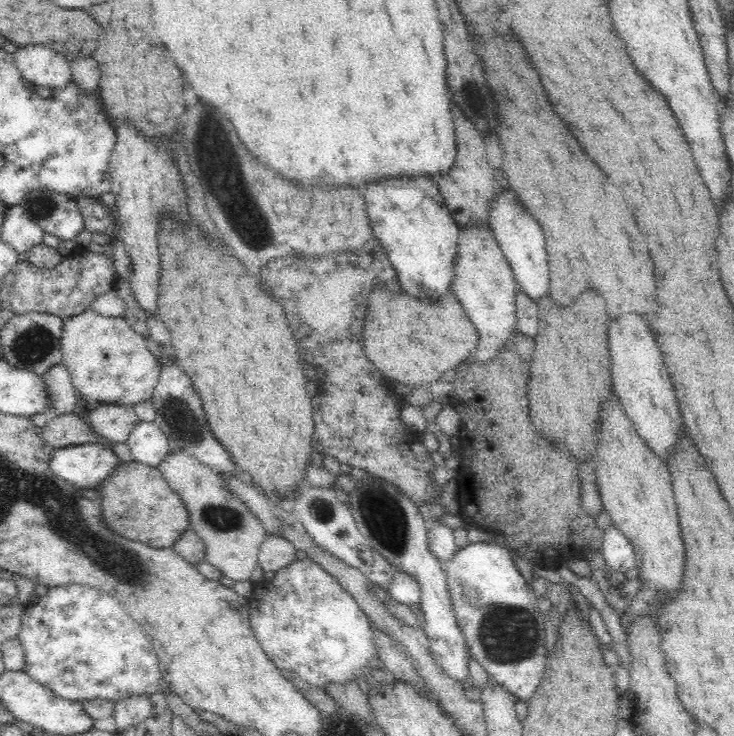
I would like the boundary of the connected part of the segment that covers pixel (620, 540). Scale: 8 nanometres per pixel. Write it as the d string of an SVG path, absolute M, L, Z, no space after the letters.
M614 523L603 530L601 555L608 567L625 573L636 564L636 553L626 535Z

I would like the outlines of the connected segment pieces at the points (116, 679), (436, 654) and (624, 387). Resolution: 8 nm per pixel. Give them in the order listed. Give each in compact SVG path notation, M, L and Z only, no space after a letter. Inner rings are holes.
M66 584L62 586L48 587L48 592L44 596L40 596L38 603L32 605L26 604L26 610L22 614L22 622L20 622L20 631L18 639L22 643L24 649L24 668L23 671L30 675L32 679L38 683L50 688L54 694L60 698L74 701L87 701L92 699L106 699L116 702L118 699L125 699L132 695L150 695L159 691L162 684L162 673L158 666L158 657L152 648L152 644L144 635L140 625L134 622L134 619L126 612L126 609L118 604L118 601L110 594L102 592L99 588L92 588L90 585L84 584Z
M372 474L368 478L356 479L356 490L347 495L349 509L358 530L396 570L408 573L418 581L421 592L420 609L426 621L423 632L428 637L432 657L446 675L463 684L463 680L470 677L467 659L472 654L463 632L458 627L443 571L443 562L430 552L427 537L429 529L424 525L420 506L406 497L394 484L389 484L387 480Z
M638 314L612 318L608 324L608 351L613 390L620 397L626 415L650 451L667 464L667 458L676 446L676 434L682 430L682 416L678 412L668 370L646 318Z

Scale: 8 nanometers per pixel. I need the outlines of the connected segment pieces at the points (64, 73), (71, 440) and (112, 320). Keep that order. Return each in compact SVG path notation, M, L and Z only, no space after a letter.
M29 44L18 47L12 54L12 65L15 66L23 76L23 80L30 87L33 85L46 86L49 89L64 88L71 76L71 61L66 60L60 53L39 44Z
M74 414L52 416L46 426L42 428L42 438L46 441L46 444L55 449L86 444L90 440L94 440L94 443L104 443L105 440L86 422L76 418Z
M88 308L65 318L61 352L74 391L91 402L133 406L151 399L152 390L159 382L159 360L148 352L144 336L134 332L124 317L102 316Z

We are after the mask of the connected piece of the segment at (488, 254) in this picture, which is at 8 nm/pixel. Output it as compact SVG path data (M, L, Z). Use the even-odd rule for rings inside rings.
M482 221L459 226L458 248L451 280L451 290L464 307L479 334L476 350L470 353L471 362L488 364L494 360L516 332L515 294L517 284L513 270L506 260L491 226Z

